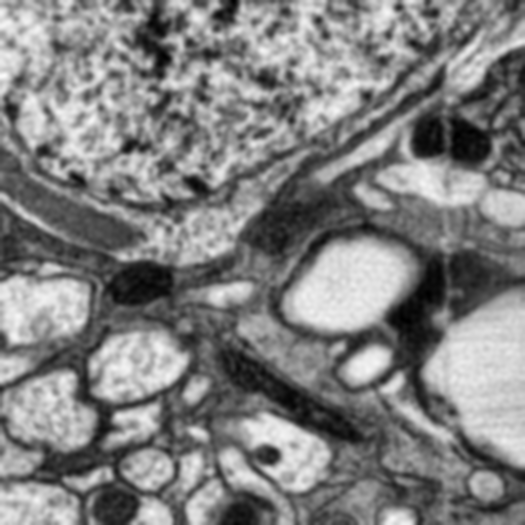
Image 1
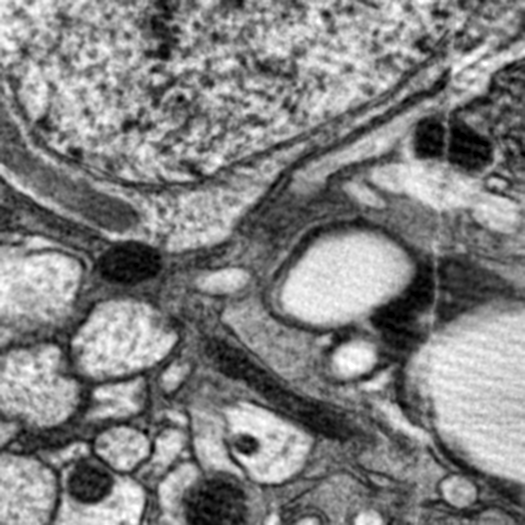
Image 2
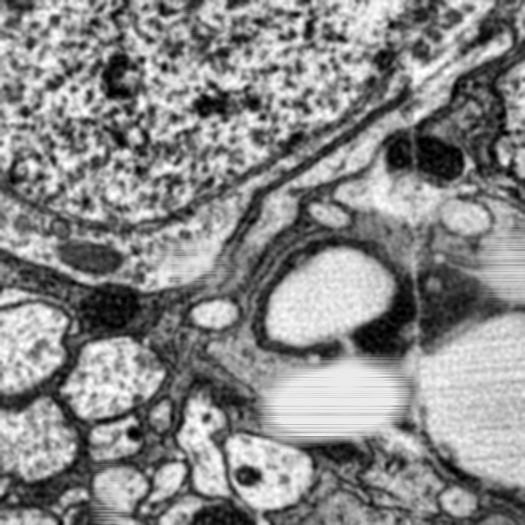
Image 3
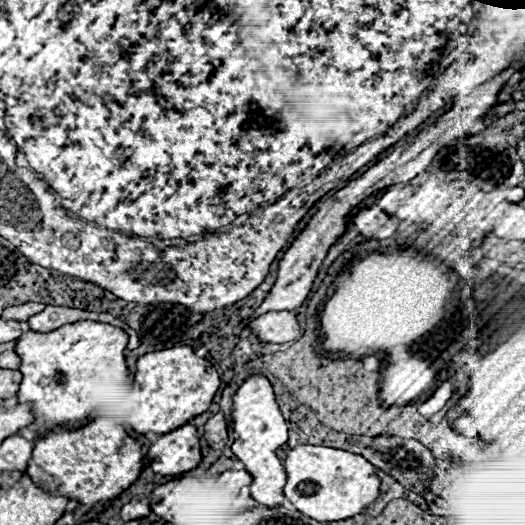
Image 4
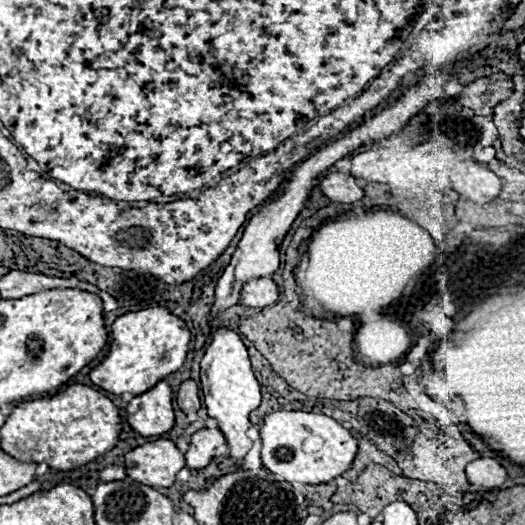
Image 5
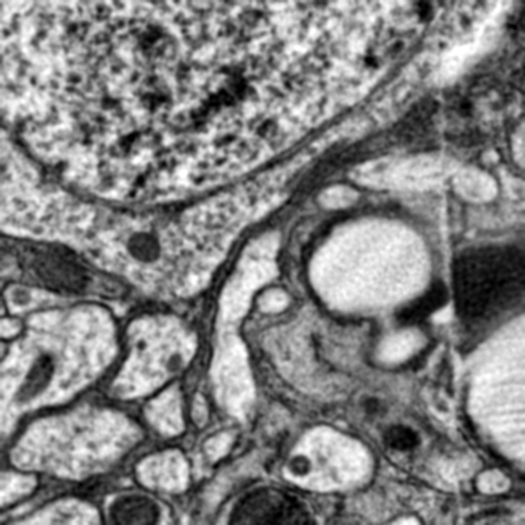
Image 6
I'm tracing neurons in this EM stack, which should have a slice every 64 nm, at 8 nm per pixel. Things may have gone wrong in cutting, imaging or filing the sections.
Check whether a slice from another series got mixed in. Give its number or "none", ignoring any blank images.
none

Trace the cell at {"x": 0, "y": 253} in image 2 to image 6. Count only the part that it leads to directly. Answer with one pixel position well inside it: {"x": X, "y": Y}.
{"x": 27, "y": 384}

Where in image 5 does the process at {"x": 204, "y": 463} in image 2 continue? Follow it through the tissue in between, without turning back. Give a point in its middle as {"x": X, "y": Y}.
{"x": 231, "y": 392}

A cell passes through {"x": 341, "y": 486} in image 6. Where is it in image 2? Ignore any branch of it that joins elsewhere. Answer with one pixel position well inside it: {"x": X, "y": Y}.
{"x": 273, "y": 451}

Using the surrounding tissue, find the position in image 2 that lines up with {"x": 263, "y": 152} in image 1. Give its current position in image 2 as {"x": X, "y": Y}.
{"x": 262, "y": 141}

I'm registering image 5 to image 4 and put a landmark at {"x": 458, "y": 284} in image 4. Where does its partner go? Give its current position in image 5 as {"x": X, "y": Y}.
{"x": 430, "y": 248}

